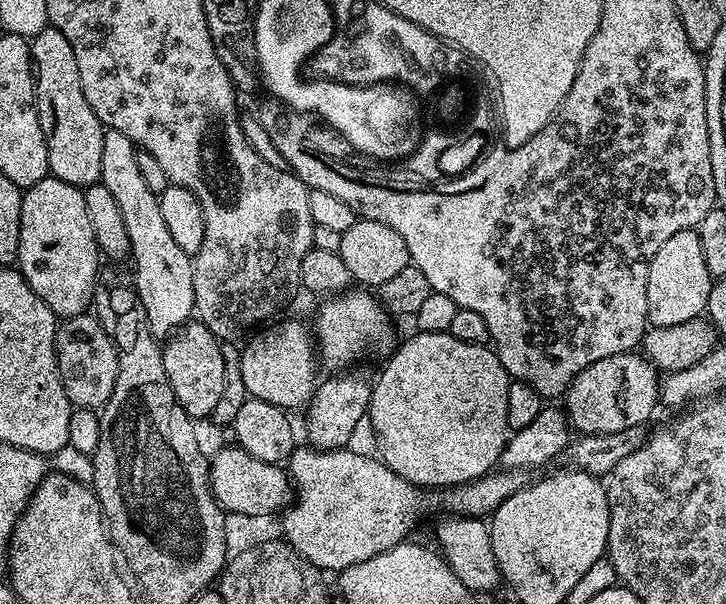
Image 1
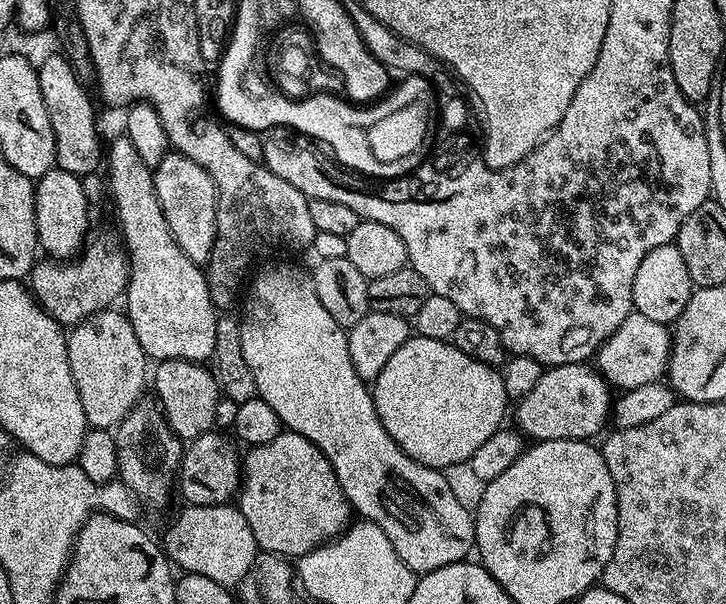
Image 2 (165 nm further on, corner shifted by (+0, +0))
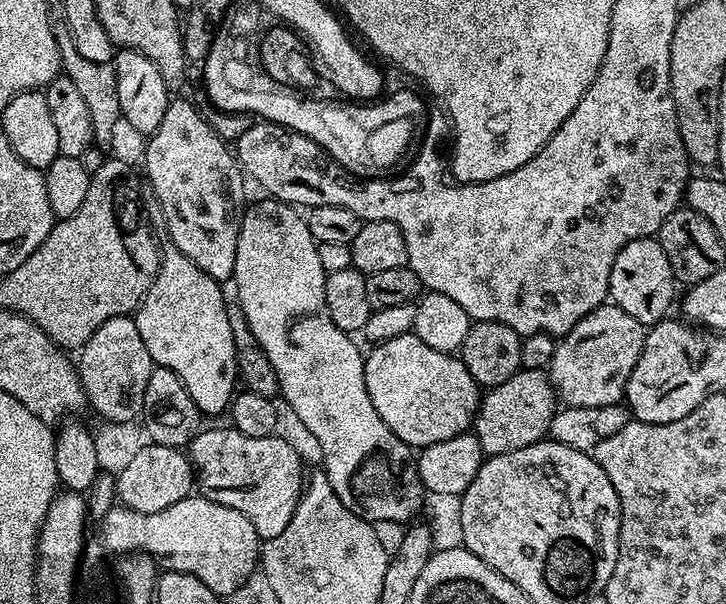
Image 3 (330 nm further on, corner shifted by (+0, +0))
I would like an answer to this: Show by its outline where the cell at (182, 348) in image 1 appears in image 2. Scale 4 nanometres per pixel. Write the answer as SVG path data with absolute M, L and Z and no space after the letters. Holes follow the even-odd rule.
M161 360L155 365L150 384L156 387L155 399L164 413L170 430L180 441L191 442L202 434L213 431L216 411L222 393L215 375L203 363L194 360ZM160 399L160 400L159 400Z

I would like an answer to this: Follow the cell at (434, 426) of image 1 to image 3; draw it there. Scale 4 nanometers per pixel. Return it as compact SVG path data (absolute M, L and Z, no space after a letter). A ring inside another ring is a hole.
M404 332L401 336L395 336L389 340L381 340L373 348L376 349L372 353L369 351L364 358L366 394L370 394L370 402L374 402L374 410L378 410L378 414L382 417L382 422L386 422L386 426L390 426L390 430L394 430L394 434L398 434L398 438L402 438L402 442L408 445L409 448L419 450L430 446L434 442L446 442L446 438L461 436L473 427L476 411L480 409L482 389L479 384L474 382L474 378L470 378L470 370L466 370L466 366L460 361L459 355L434 350L430 346L426 346L426 342L422 342L422 338L418 338L412 332Z

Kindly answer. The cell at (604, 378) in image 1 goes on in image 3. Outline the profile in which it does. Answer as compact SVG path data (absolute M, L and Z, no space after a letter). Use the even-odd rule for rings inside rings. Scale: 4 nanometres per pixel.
M526 369L514 373L506 382L487 389L480 397L480 409L476 411L474 434L482 446L485 457L498 454L510 454L510 450L522 450L526 446L536 444L548 436L548 427L558 410L558 397L552 383L548 380L548 373L544 370Z

